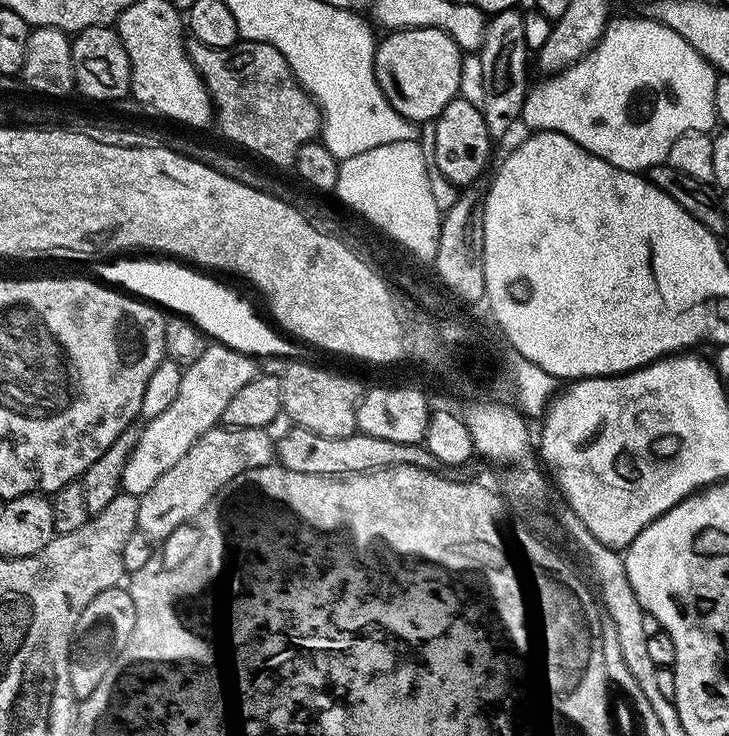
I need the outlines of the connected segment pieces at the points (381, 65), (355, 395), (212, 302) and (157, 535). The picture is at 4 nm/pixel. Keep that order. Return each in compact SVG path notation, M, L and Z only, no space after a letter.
M398 28L385 36L388 37L377 43L374 54L374 74L378 78L378 86L384 91L384 97L394 110L398 110L398 114L408 120L436 121L448 103L461 95L460 79L464 76L465 59L461 48L454 42L454 38L450 38L450 34L437 28Z
M292 364L282 372L280 385L282 410L293 425L332 438L352 436L357 431L356 406L360 402L362 388L350 377L315 368L312 364Z
M120 258L117 259L120 261L110 264L104 264L108 262L99 263L102 265L98 268L97 277L103 283L124 288L132 294L160 304L161 306L156 306L161 309L166 308L171 313L191 320L207 337L244 355L261 358L260 356L288 356L295 352L297 345L293 341L284 337L267 319L262 320L246 299L241 299L226 285L200 276L204 274L176 260L166 258L128 259L132 258Z
M217 426L206 434L202 434L202 438L198 442L194 442L194 446L190 446L190 450L186 450L186 454L182 454L182 458L178 458L178 462L174 462L174 466L170 466L170 470L166 470L166 474L162 474L162 478L158 478L158 482L154 482L154 486L150 486L150 490L146 490L144 496L139 497L137 529L145 532L149 540L159 542L159 540L166 539L167 536L174 535L183 524L190 523L192 519L193 523L204 509L231 485L232 481L250 470L273 463L274 440L267 434L268 432L263 428L225 426Z

